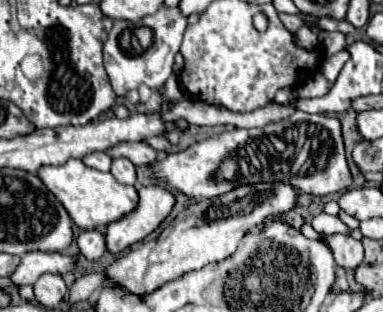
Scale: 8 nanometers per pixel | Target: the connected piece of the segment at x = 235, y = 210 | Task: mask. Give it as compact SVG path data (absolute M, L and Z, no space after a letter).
M259 182L237 186L215 200L189 204L155 240L141 242L127 256L115 260L105 274L113 286L123 286L135 294L151 292L169 280L181 278L185 272L201 270L211 262L231 256L249 228L261 224L269 214L279 216L293 210L297 192L295 186L285 182Z

